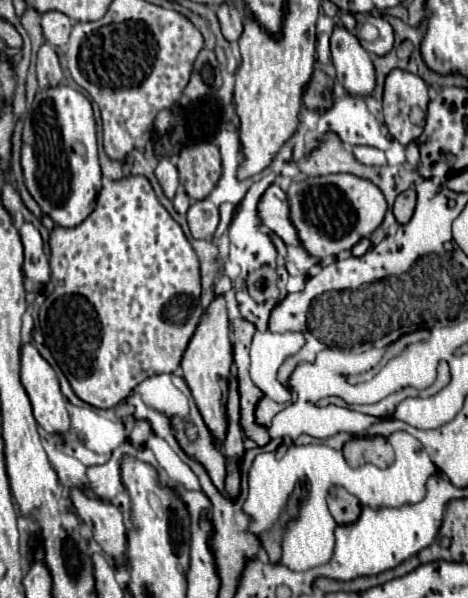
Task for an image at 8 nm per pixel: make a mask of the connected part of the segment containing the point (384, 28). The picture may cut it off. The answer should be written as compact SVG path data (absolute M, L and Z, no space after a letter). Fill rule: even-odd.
M367 17L365 21L373 23L379 29L379 37L377 37L377 41L371 41L371 43L361 39L361 45L373 55L387 55L393 49L393 29L391 29L391 25L383 17Z

